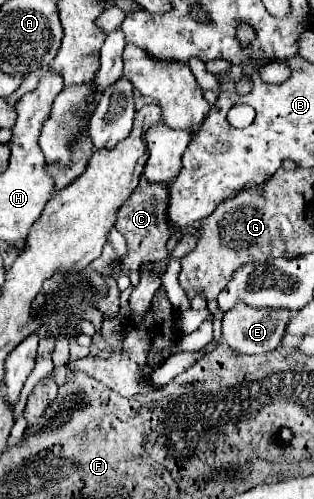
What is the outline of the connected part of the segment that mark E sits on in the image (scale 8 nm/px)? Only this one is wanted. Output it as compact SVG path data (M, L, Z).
M239 303L223 317L223 341L237 353L261 355L277 349L289 311L253 311Z

